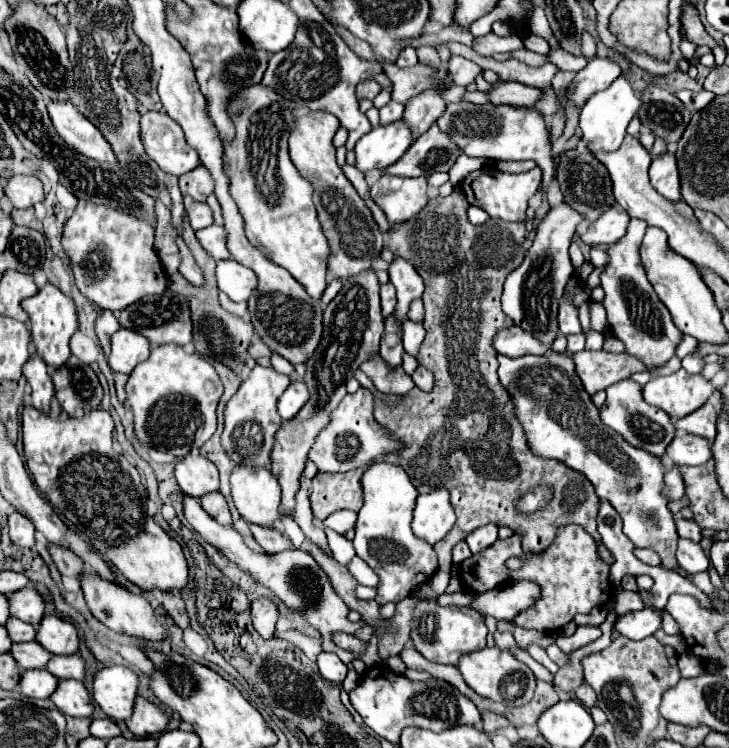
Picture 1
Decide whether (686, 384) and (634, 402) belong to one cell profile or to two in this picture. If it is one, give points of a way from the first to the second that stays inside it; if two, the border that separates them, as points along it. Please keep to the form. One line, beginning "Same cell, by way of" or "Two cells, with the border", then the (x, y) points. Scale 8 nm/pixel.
Two cells, with the border (642, 386), (642, 393), (644, 399), (646, 400), (646, 403), (659, 407), (661, 410), (664, 410), (673, 422)

